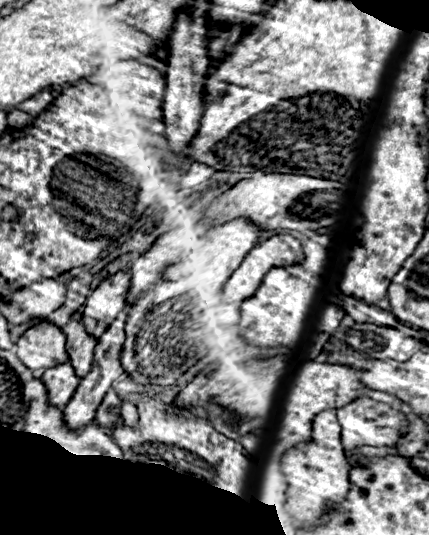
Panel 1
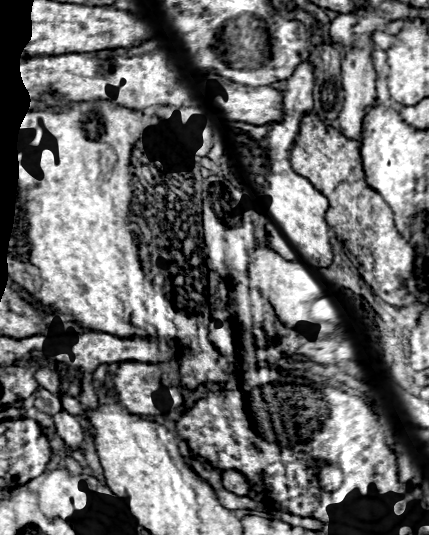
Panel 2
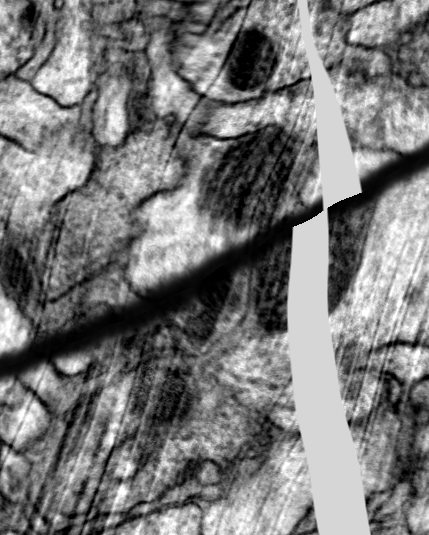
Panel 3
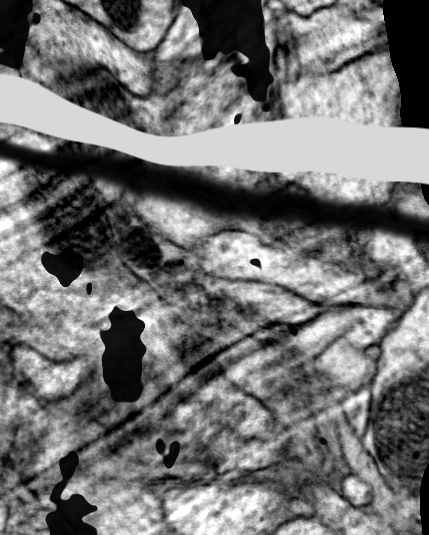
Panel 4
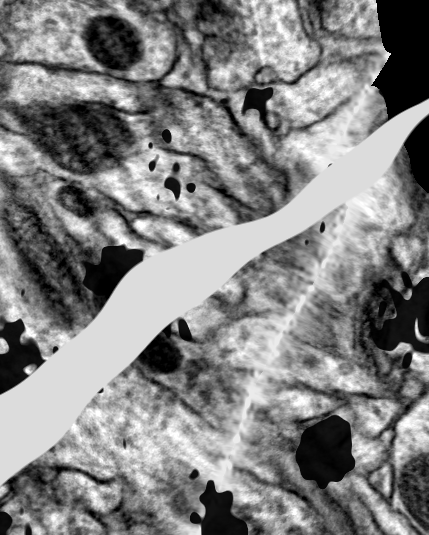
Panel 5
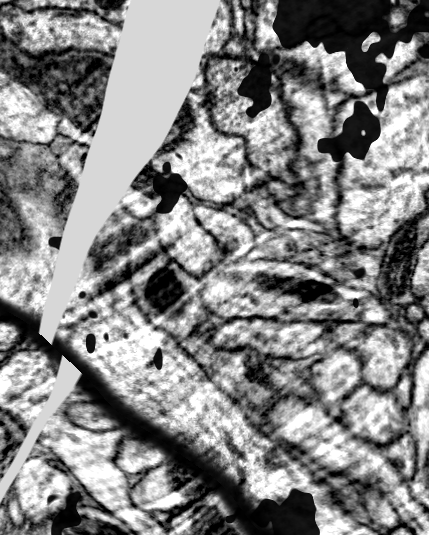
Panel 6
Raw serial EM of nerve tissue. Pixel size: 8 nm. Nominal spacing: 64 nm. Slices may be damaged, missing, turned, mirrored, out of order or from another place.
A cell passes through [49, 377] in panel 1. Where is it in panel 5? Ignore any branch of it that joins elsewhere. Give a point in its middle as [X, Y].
[374, 414]

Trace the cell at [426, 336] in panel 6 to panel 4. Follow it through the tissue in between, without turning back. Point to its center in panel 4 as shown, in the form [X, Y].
[404, 296]

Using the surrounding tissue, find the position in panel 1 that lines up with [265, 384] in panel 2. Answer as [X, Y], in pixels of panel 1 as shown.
[131, 192]

